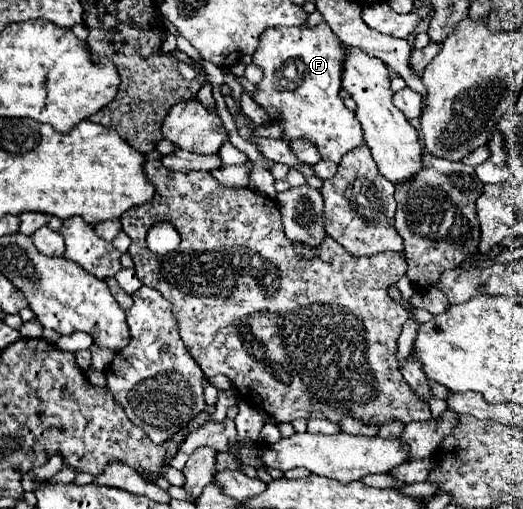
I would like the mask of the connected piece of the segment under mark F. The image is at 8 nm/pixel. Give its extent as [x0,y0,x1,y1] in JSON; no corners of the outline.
[253,21,363,163]

